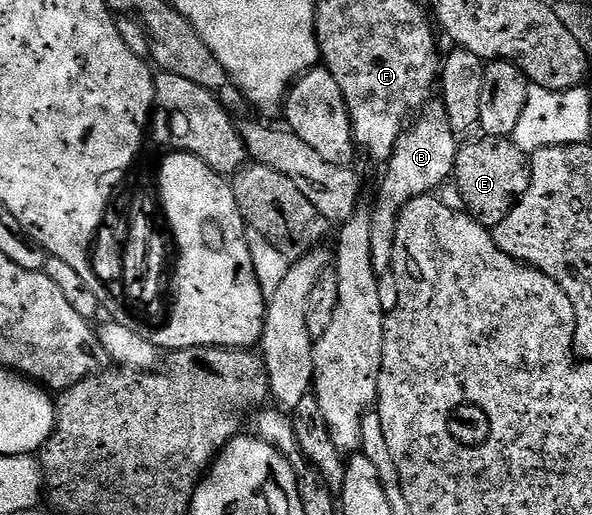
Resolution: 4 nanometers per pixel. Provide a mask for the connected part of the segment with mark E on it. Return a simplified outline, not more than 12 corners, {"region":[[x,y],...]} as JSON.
{"region":[[508,137],[456,152],[469,215],[494,228],[530,185],[529,156]]}

